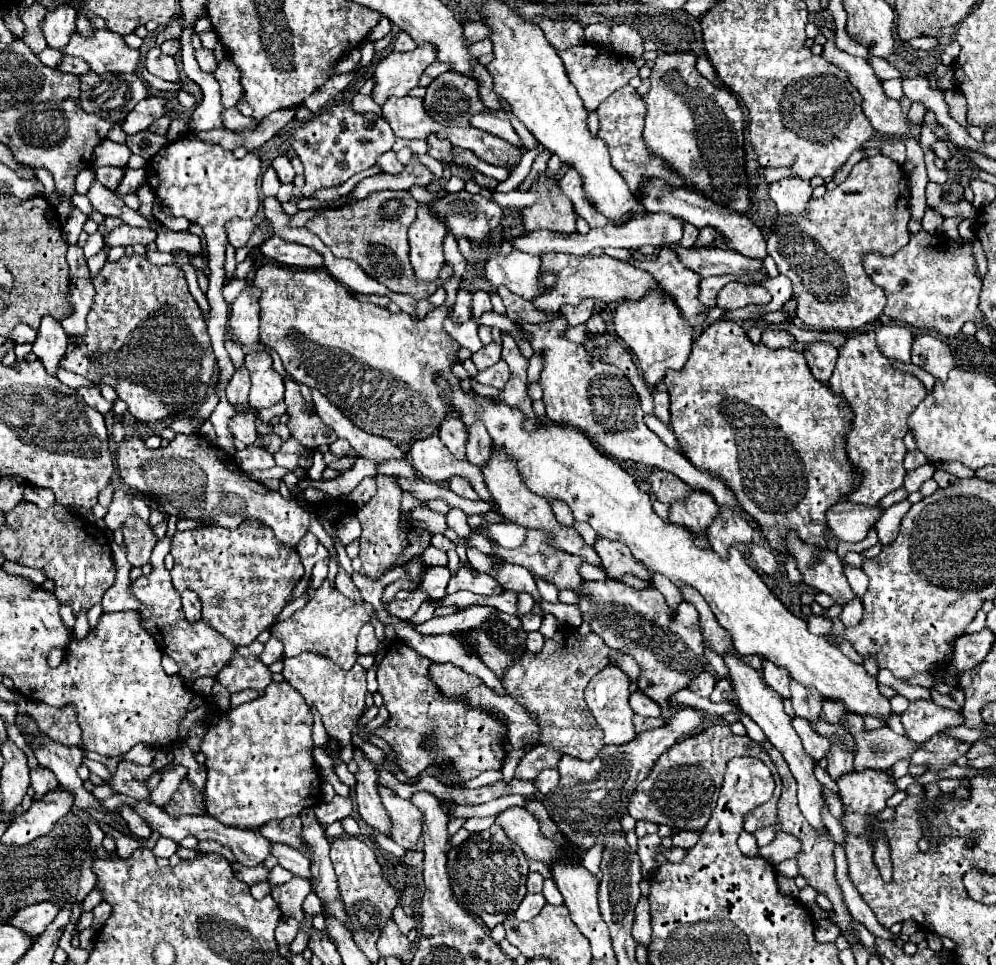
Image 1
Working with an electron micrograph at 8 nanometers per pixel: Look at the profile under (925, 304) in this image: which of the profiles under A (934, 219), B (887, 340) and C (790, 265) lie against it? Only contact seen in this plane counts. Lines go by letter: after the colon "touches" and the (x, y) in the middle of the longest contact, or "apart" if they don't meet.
A: touches (931, 233)
B: touches (903, 324)
C: touches (871, 279)

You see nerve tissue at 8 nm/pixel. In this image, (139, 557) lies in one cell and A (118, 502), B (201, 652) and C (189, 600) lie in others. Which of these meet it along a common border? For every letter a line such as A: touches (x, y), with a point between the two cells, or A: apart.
A: touches (134, 515)
B: touches (152, 550)
C: apart

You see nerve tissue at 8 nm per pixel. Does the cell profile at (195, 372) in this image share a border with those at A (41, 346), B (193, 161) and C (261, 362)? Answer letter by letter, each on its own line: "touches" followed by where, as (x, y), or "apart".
A: touches (64, 353)
B: touches (210, 339)
C: apart

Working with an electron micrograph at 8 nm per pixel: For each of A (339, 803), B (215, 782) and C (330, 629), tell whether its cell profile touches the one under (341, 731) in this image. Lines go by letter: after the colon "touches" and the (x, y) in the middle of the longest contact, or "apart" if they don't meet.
A: apart
B: touches (297, 691)
C: touches (323, 657)

